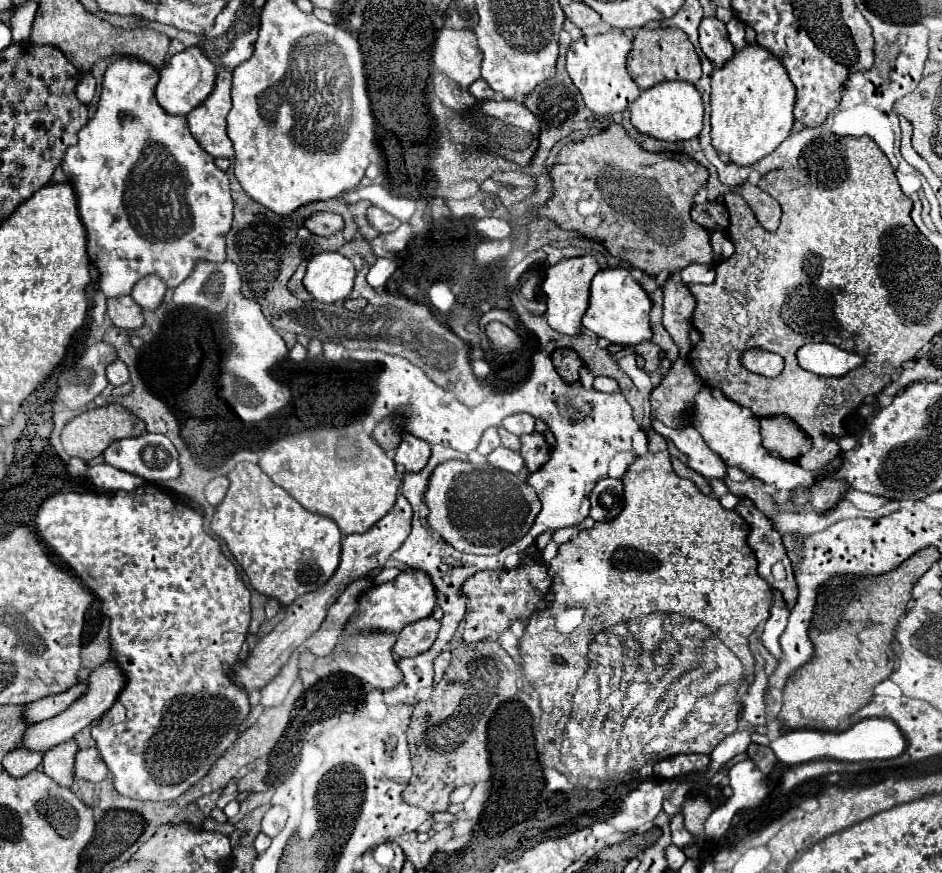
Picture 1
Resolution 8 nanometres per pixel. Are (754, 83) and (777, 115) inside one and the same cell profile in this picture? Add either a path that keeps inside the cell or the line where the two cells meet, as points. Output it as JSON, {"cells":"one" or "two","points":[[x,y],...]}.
{"cells":"one","points":[[771,86]]}

